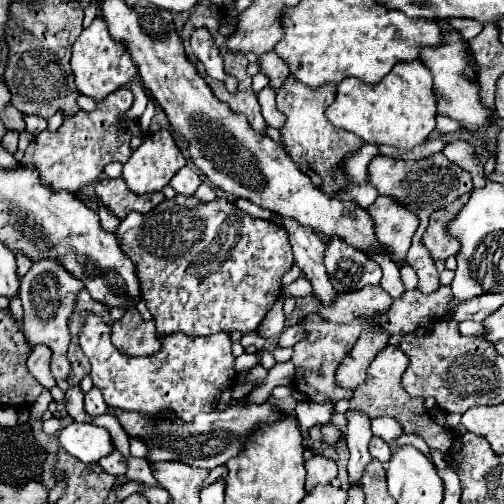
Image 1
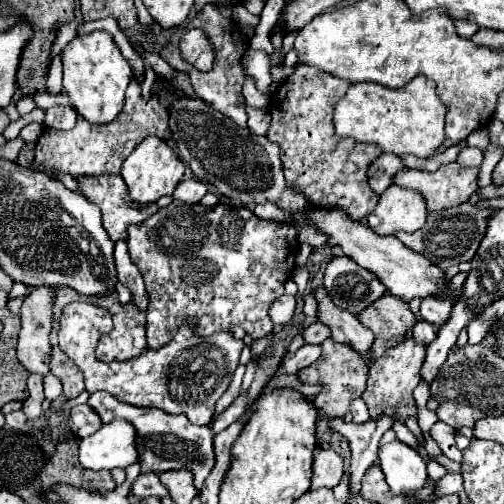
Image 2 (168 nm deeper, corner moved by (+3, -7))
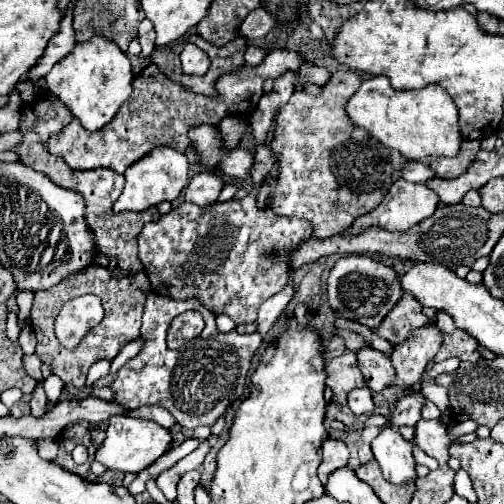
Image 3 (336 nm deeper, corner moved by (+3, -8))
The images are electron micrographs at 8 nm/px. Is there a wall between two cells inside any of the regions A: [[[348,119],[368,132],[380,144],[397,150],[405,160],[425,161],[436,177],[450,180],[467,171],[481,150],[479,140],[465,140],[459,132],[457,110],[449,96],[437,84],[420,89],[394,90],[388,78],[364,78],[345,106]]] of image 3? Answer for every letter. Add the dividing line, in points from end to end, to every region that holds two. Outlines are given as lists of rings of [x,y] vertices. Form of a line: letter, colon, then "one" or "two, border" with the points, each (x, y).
A: two, border (463, 139), (458, 151), (454, 155), (431, 158), (425, 161)

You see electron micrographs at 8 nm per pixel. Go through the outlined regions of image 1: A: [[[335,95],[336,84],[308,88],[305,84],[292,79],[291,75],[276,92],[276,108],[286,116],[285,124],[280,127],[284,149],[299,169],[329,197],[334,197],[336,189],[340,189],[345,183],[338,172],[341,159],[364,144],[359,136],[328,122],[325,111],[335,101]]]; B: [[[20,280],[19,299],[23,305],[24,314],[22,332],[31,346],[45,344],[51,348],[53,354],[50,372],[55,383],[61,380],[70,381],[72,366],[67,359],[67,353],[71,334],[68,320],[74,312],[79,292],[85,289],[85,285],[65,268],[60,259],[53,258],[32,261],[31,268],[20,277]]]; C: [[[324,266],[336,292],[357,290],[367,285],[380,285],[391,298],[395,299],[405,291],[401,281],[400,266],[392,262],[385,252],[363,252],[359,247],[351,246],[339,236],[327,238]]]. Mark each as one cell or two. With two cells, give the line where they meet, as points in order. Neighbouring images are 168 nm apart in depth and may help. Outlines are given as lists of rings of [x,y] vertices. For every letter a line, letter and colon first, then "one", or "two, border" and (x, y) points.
A: one
B: one
C: two, border (366, 255), (380, 267), (380, 284)

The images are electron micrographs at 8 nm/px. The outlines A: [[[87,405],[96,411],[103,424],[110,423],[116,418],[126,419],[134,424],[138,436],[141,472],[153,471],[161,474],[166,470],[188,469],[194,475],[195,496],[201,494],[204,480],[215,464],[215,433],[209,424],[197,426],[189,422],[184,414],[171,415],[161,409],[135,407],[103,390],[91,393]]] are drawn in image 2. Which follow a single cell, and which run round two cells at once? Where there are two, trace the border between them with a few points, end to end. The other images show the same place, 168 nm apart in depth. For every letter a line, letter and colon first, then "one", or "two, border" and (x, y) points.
A: one

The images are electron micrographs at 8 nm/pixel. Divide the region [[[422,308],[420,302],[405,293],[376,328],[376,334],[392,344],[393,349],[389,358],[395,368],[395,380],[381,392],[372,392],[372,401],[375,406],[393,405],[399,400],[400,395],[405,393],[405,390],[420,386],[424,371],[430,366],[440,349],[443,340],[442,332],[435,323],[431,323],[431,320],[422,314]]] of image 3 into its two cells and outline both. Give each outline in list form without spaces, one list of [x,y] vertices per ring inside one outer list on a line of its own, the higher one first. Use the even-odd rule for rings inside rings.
[[[405,293],[391,312],[382,319],[376,328],[376,334],[390,342],[392,347],[404,342],[412,332],[431,323],[431,320],[422,314],[422,308],[420,302]]]
[[[429,323],[393,346],[389,358],[395,368],[395,380],[381,392],[372,392],[375,406],[393,405],[405,390],[420,386],[422,375],[439,351],[442,340],[439,328]]]

